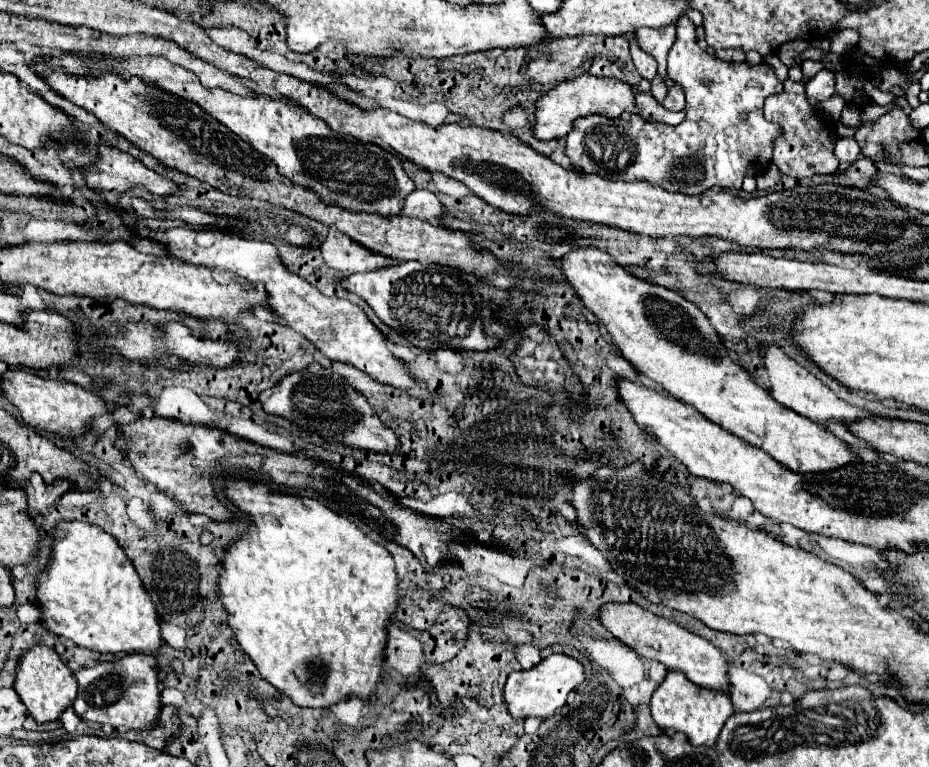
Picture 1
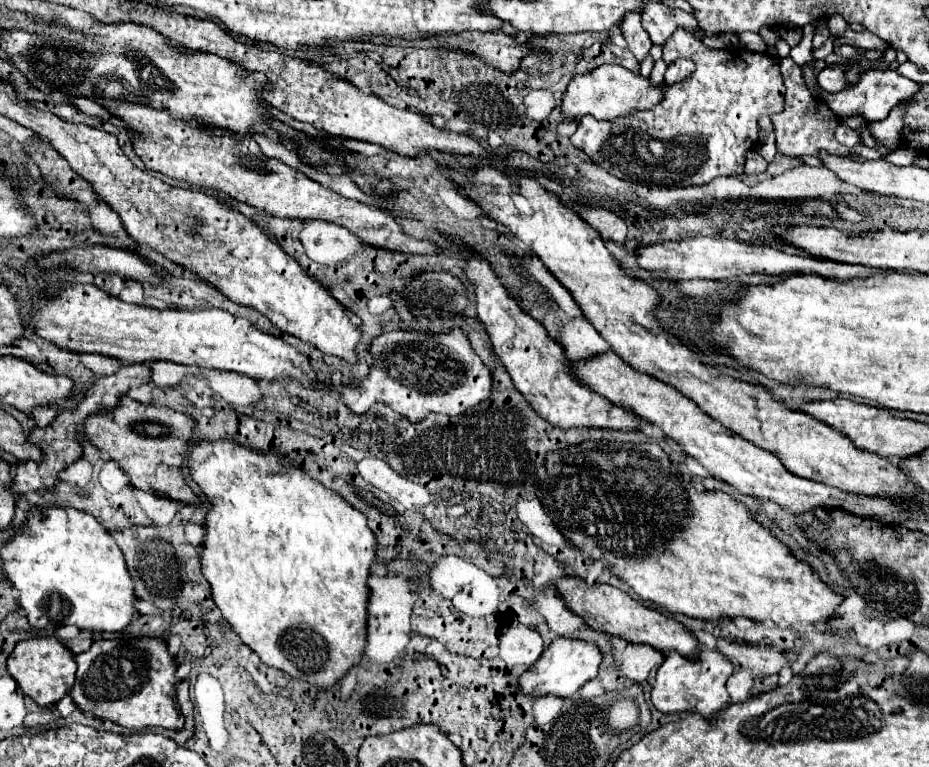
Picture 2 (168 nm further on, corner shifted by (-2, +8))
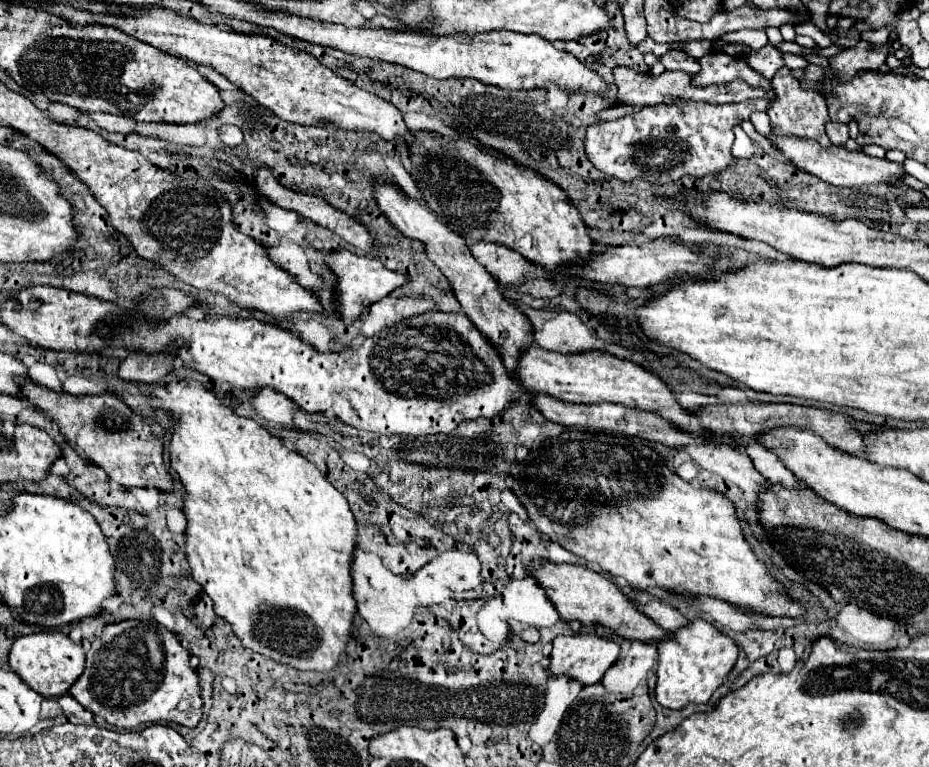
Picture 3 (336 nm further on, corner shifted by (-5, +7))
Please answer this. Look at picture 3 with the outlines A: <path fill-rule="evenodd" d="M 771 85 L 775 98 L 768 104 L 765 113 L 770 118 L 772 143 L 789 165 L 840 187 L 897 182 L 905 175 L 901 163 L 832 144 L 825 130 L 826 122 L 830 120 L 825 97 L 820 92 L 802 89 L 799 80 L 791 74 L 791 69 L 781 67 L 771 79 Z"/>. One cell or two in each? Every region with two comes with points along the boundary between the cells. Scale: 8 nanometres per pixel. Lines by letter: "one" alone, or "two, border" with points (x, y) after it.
A: two, border (773, 137), (775, 135), (802, 136), (815, 140), (821, 146), (833, 144)

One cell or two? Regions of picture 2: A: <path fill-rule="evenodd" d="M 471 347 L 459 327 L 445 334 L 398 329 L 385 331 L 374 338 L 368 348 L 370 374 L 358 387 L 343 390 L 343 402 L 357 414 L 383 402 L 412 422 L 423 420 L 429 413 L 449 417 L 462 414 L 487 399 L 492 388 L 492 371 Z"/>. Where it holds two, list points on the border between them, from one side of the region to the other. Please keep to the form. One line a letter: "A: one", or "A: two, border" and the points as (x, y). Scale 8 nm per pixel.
A: one

